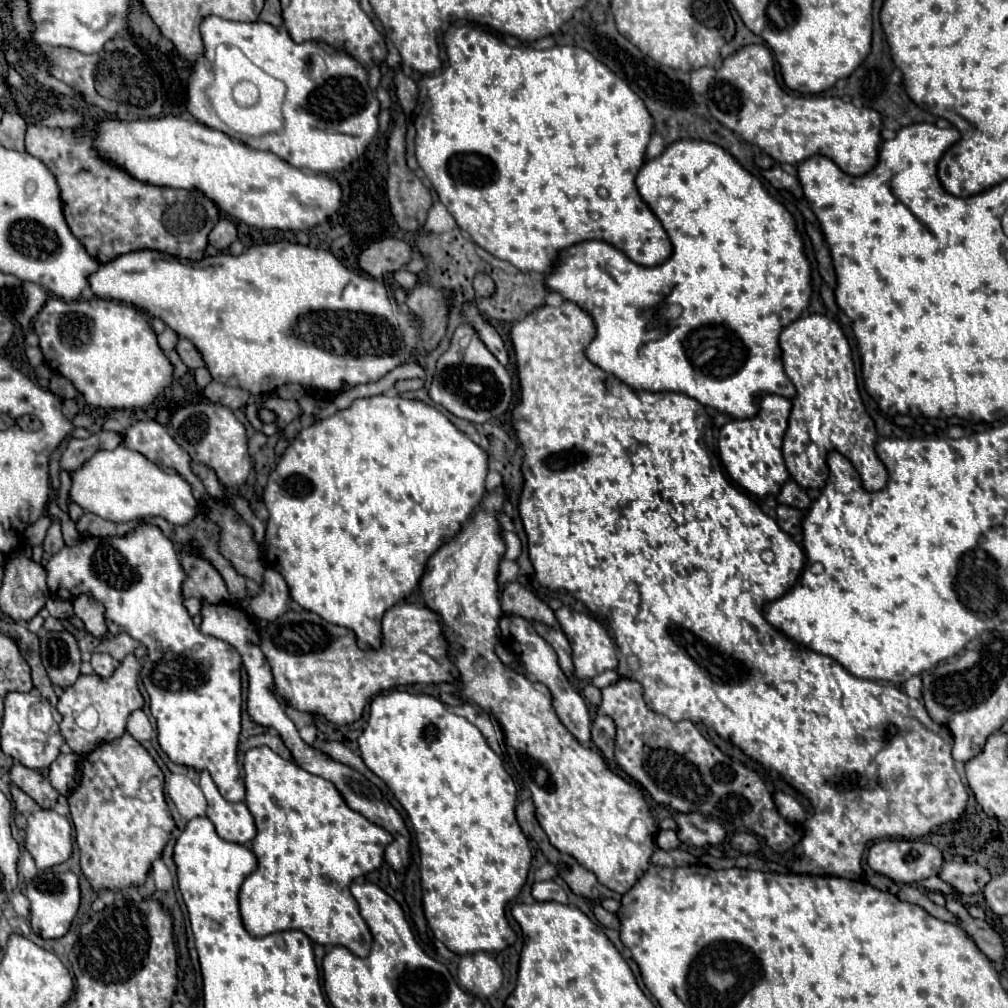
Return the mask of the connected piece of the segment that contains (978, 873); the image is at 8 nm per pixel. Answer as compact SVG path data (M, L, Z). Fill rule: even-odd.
M946 862L940 872L940 878L962 894L976 894L976 892L984 890L984 886L990 882L992 874L988 872L988 868L984 868L976 862L962 862L962 864Z

